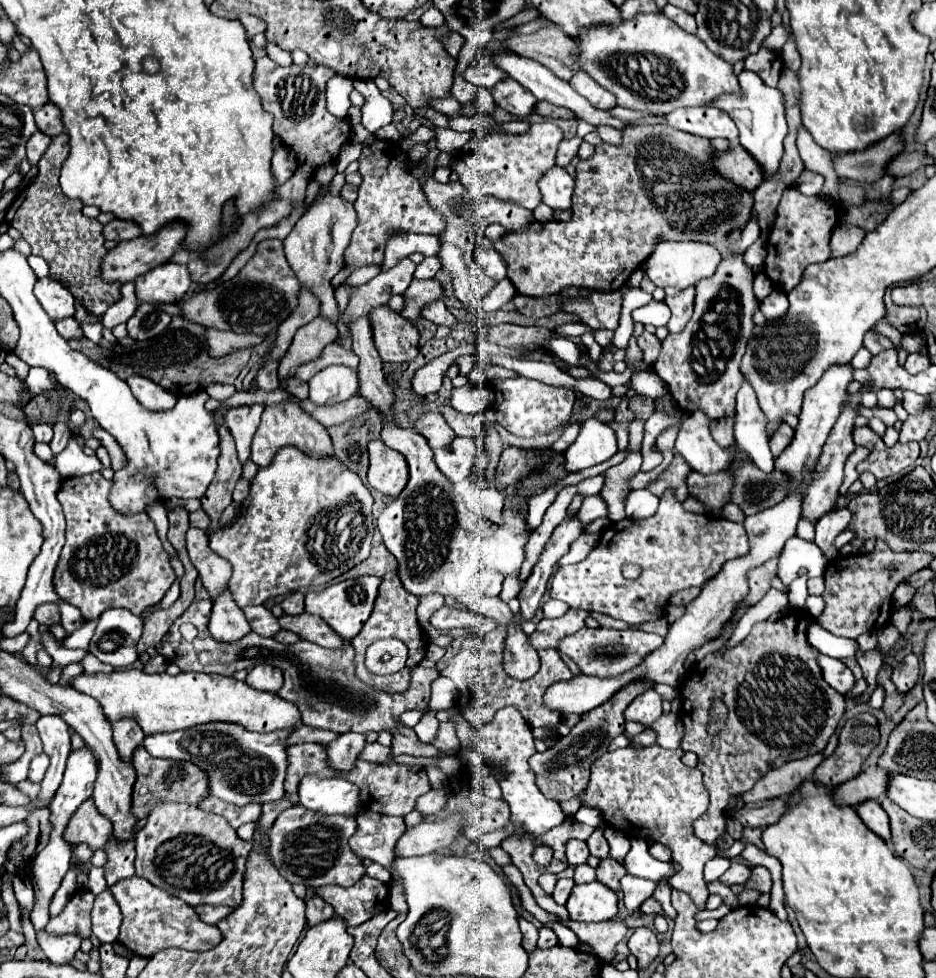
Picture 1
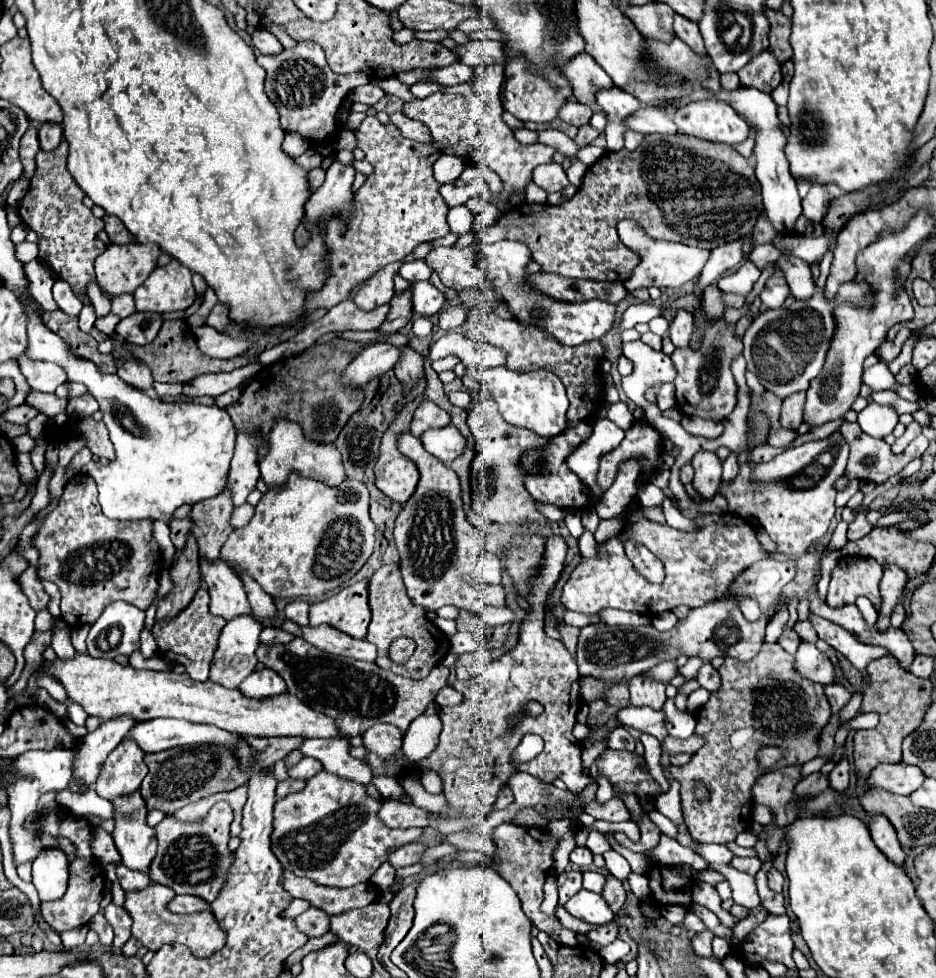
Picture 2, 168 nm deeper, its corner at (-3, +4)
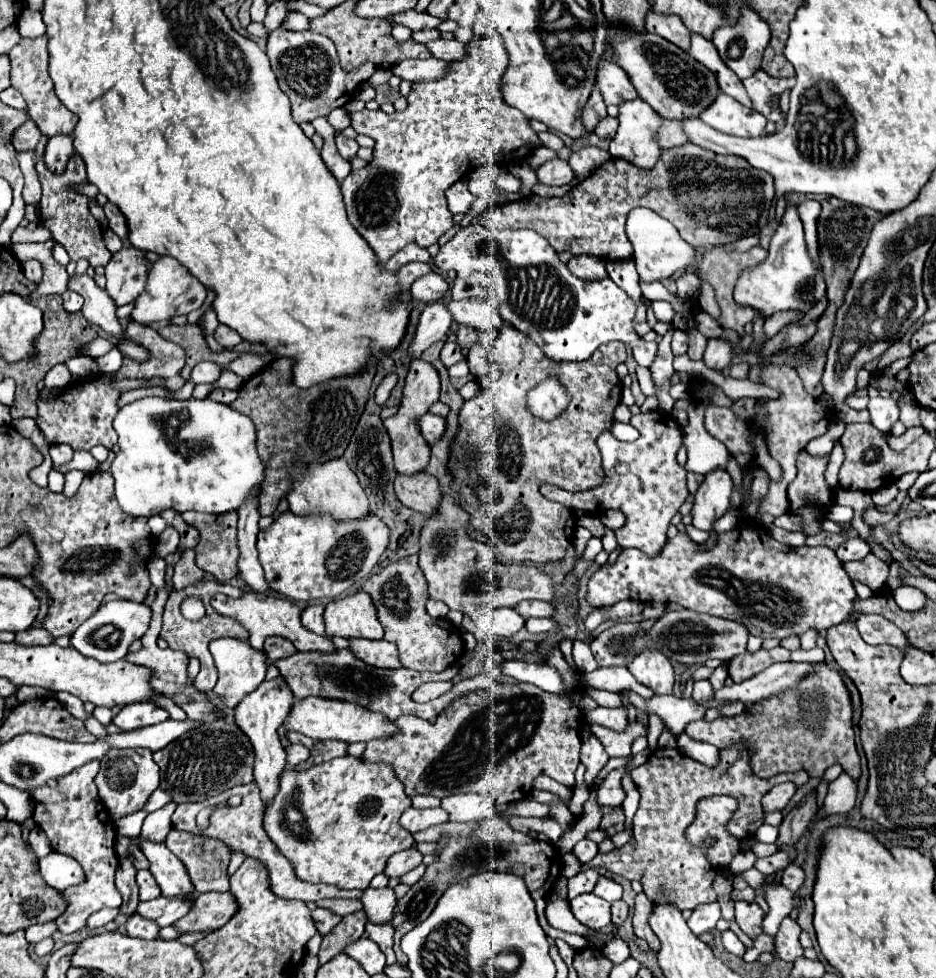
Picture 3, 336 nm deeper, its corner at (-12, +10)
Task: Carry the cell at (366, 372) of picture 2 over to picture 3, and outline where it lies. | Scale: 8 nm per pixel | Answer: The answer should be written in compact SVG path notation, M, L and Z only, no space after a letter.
M444 303L428 305L420 315L420 327L408 347L412 357L420 357L432 343L444 339L448 335L448 327L452 323L452 315L448 313Z

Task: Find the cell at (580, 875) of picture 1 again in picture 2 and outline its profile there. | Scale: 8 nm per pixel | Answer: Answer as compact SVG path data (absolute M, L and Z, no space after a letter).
M585 871L583 873L583 889L593 891L593 893L603 893L605 887L605 877L595 871Z

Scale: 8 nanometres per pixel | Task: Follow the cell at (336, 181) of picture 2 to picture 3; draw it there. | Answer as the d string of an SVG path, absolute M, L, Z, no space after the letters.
M336 135L336 147L338 147L338 153L346 159L346 161L350 161L352 157L356 157L356 151L358 151L358 143L356 143L356 139L346 139L344 135Z

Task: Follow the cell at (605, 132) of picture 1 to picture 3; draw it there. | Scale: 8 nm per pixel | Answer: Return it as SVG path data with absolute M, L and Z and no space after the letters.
M664 119L660 125L660 131L656 131L656 139L660 141L660 147L672 147L672 145L684 145L688 143L688 137L684 137L680 125L676 121Z

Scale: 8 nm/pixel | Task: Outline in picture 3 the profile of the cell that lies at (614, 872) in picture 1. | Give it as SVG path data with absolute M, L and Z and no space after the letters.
M624 899L612 901L612 923L620 927L622 921L626 919L626 915L628 915L628 905L624 903Z

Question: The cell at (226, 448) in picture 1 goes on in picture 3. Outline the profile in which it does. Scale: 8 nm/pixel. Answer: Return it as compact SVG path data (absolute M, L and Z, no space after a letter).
M188 511L188 513L182 513L182 519L200 531L200 543L196 547L196 565L202 571L212 573L218 581L232 579L236 575L236 561L238 561L238 545L236 545L238 513L236 511L226 513L226 521L224 521L224 515L220 515L220 513L216 515L216 513Z

